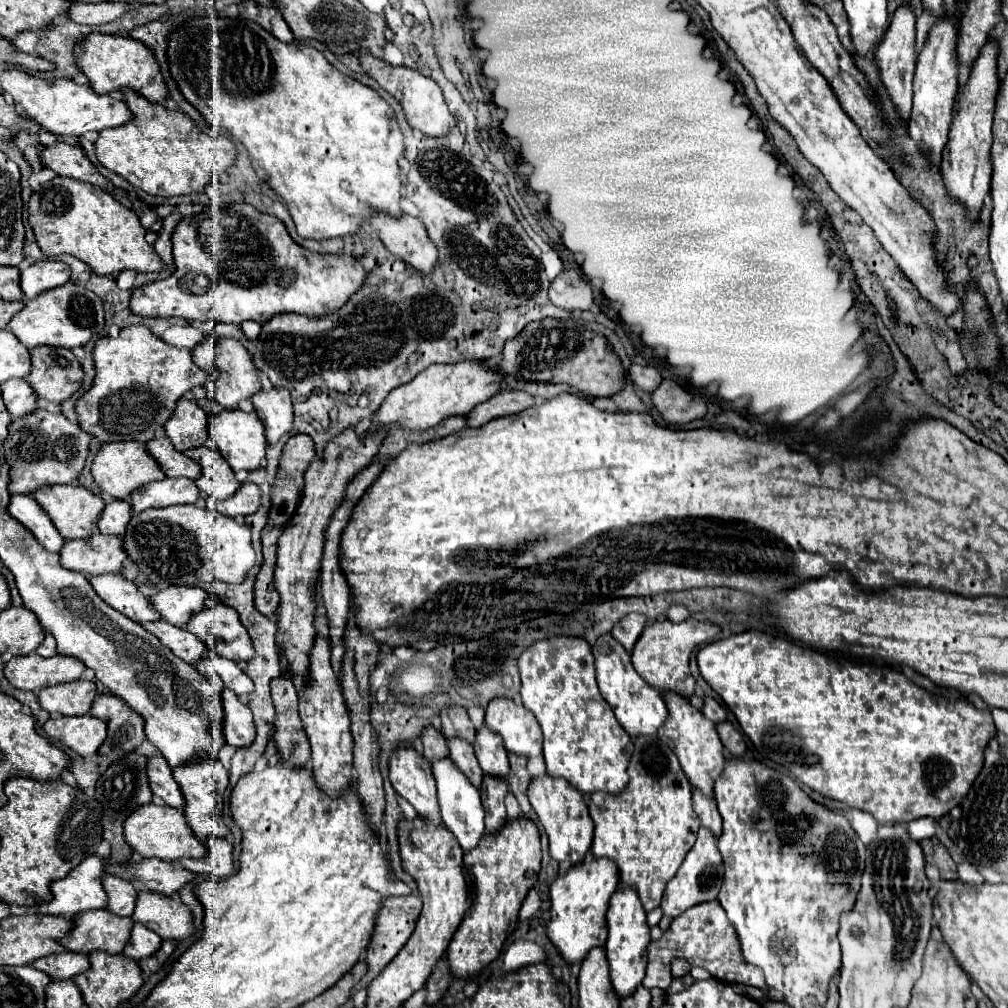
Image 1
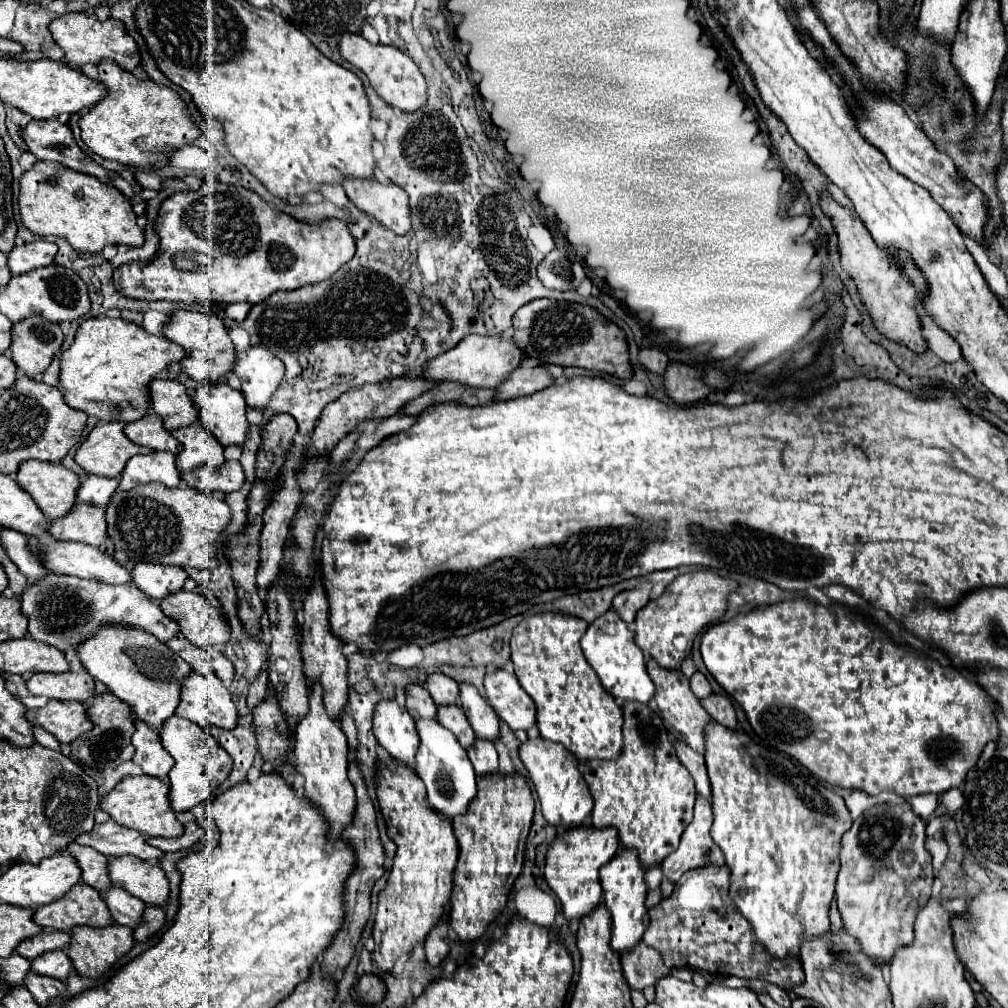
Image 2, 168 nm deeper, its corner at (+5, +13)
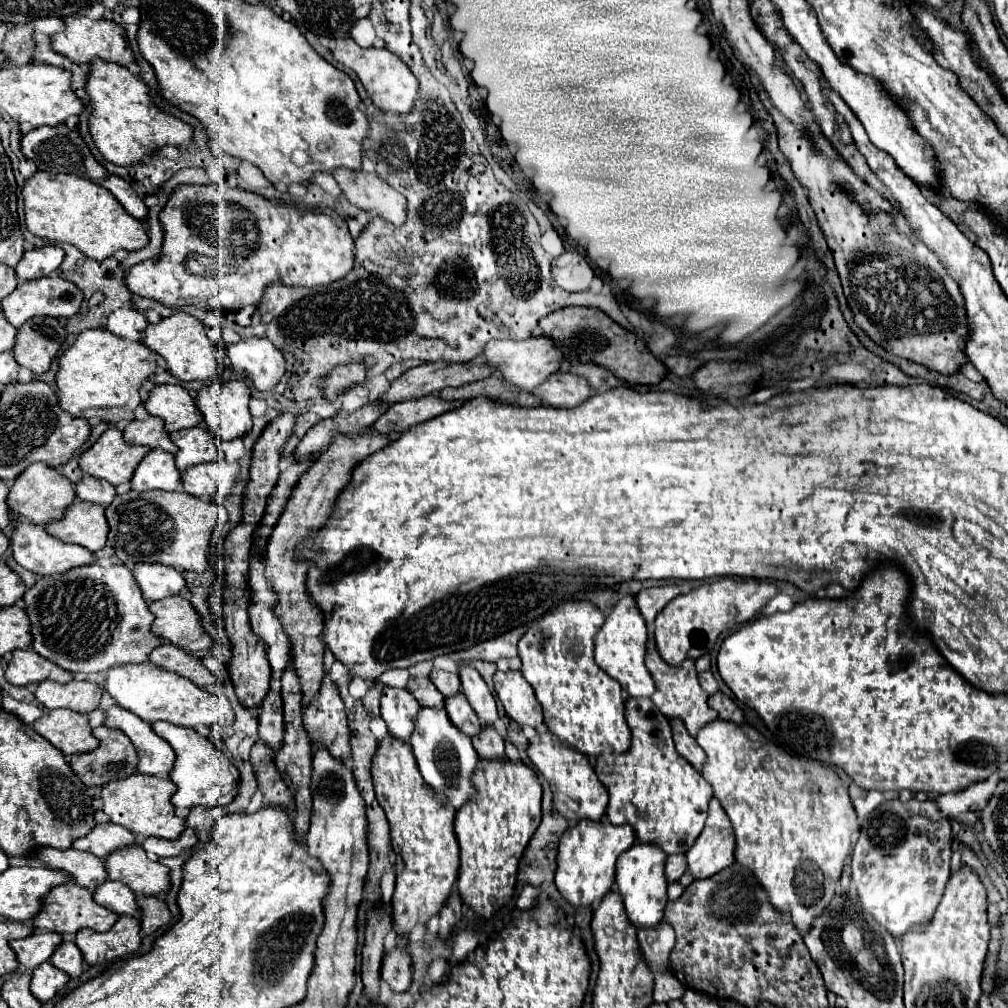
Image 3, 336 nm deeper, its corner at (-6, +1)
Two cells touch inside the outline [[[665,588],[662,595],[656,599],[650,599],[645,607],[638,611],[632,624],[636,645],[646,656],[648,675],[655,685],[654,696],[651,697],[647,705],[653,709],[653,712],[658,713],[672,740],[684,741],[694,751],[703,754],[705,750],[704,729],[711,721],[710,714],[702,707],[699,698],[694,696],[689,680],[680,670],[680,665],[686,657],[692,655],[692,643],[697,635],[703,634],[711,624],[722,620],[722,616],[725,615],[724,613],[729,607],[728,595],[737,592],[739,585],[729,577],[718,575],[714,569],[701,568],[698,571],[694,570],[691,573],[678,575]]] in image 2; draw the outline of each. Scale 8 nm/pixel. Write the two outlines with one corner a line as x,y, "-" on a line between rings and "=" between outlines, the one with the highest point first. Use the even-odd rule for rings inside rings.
701,568
698,571
692,571
678,575
667,587
664,593
656,599
650,599
645,607
638,611
635,621
632,624
635,632
635,642
640,647
646,658
653,658
664,669
678,669
686,657
692,655
692,643
697,635
703,634
707,627
715,622
722,620
728,609
728,595
737,592
738,583
732,581
729,577
722,577
714,569
=
646,658
646,660
648,675
655,685
654,696
647,705
653,709
653,712
658,713
672,740
684,741
694,751
703,754
705,750
704,729
711,721
710,714
702,707
699,698
694,696
689,680
680,668
664,669
655,659

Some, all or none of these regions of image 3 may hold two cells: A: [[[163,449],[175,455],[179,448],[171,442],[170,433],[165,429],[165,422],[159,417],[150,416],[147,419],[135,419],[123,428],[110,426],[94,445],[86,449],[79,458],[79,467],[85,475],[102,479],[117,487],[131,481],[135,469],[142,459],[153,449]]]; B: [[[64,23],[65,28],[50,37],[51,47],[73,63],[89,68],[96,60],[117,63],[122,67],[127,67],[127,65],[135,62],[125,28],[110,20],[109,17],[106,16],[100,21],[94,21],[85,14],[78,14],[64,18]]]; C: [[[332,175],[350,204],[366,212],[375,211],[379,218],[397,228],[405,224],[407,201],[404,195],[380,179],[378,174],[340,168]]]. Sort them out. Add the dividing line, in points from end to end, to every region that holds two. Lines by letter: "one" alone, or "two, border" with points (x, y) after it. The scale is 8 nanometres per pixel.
A: two, border (123, 428), (122, 438), (126, 442), (149, 446), (152, 449)
B: one
C: one

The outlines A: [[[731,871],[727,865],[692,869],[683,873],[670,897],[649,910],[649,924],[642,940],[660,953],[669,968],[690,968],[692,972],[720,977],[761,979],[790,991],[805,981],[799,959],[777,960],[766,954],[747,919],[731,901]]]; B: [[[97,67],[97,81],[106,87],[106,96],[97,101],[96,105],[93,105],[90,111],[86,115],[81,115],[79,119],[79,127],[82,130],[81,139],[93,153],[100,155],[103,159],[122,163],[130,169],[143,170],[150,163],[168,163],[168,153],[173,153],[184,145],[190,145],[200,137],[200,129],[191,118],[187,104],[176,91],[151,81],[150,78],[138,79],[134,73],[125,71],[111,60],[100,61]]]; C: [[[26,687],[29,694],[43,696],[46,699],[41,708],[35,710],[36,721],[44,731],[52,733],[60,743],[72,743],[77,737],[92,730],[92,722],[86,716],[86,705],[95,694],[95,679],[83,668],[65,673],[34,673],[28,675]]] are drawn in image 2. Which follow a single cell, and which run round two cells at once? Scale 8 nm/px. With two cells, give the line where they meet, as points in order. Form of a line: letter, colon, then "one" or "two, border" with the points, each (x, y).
A: one
B: one
C: two, border (46, 700), (70, 699), (82, 702), (85, 705)

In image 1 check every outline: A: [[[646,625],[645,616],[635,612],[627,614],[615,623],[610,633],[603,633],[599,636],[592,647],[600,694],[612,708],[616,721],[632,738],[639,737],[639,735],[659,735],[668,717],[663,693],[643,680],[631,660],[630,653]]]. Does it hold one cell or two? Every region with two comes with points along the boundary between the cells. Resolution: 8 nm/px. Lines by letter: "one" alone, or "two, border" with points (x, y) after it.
A: two, border (610, 633), (620, 643), (630, 652)

